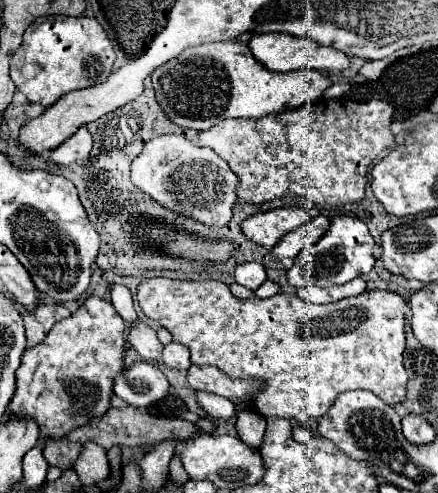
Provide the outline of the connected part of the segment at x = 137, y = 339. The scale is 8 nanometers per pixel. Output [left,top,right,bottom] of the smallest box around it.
[128,321,164,363]

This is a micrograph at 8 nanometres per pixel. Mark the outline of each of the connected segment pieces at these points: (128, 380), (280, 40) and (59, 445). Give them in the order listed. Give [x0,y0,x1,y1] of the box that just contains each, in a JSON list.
[[114,361,170,407],[248,33,350,73],[44,437,80,471]]

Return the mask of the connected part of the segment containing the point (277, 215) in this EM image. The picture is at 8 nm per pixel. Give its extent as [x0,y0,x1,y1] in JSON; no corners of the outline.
[242,205,312,249]

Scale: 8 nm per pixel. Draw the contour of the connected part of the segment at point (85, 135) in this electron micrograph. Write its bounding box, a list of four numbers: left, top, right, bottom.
[50,127,92,165]

